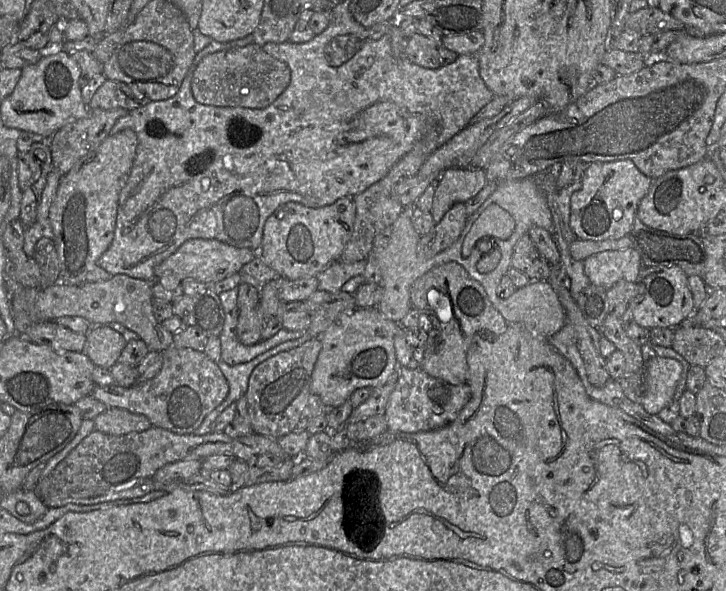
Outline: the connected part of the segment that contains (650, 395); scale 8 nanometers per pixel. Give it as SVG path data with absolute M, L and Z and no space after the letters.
M654 356L645 363L640 404L647 413L657 415L672 401L681 372L681 364L675 359Z

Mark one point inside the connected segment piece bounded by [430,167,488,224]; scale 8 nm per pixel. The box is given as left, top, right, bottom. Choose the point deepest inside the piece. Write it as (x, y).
(456, 184)

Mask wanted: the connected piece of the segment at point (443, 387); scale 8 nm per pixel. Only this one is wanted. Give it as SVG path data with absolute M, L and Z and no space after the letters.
M398 367L399 377L385 412L387 430L393 432L417 433L435 430L456 419L471 396L468 383L452 385L435 378L421 368Z

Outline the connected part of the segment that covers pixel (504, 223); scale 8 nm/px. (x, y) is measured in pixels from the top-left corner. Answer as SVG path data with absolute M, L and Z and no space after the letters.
M497 204L489 205L467 234L462 246L462 255L470 256L474 246L481 239L508 239L514 228L515 221L508 211Z

